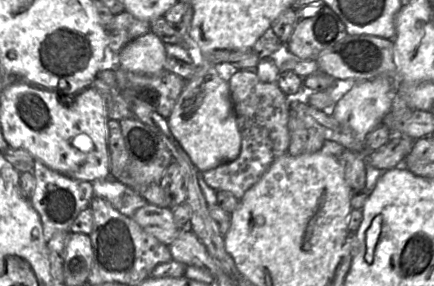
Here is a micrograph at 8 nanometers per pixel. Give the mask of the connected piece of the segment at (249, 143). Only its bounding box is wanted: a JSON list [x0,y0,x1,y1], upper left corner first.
[201,70,291,200]

